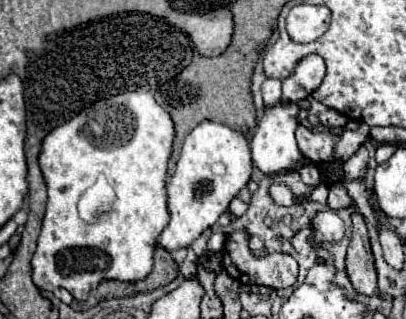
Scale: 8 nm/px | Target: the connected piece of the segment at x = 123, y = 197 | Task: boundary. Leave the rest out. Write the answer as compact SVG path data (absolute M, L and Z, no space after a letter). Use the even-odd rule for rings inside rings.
M129 91L129 93L121 93L121 95L115 95L115 97L109 97L109 99L103 99L103 101L97 101L93 103L89 109L81 111L77 117L73 117L71 121L67 121L65 125L59 125L57 129L53 129L49 133L49 137L45 137L43 141L43 147L41 147L41 157L39 157L39 165L41 165L41 171L43 171L43 177L45 177L45 183L47 183L47 191L49 191L49 201L47 201L47 213L43 217L43 227L41 227L41 235L39 235L39 241L37 241L37 249L35 249L35 255L33 255L33 283L43 289L43 291L55 291L57 287L65 287L75 299L79 301L85 301L87 293L91 289L95 289L101 281L105 279L117 279L117 281L141 281L145 279L151 269L153 269L153 253L155 253L155 247L157 247L157 237L161 235L161 231L167 227L169 223L169 211L167 211L167 191L165 191L165 179L167 179L167 161L171 157L171 143L173 143L173 137L175 137L175 129L173 129L173 121L171 121L171 115L155 101L155 97L151 93L143 93L143 91ZM99 177L105 177L105 189L113 189L115 191L115 201L111 203L111 209L105 211L105 213L97 213L99 221L97 223L87 223L79 217L79 211L77 211L77 201L79 197L89 189L93 187Z

